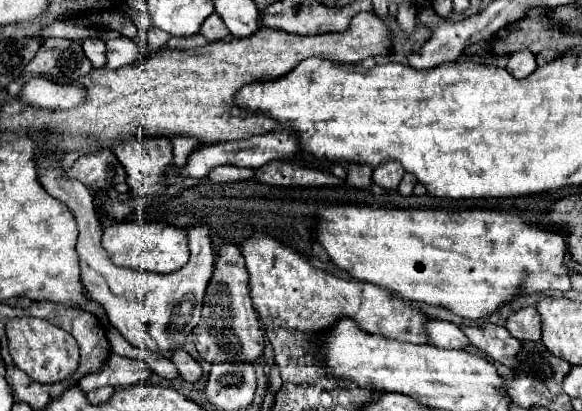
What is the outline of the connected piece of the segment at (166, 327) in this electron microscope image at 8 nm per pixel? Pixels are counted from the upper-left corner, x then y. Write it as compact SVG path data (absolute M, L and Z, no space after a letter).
M40 153L36 161L38 179L44 189L66 203L76 217L78 223L78 259L80 259L80 283L86 295L98 301L108 315L108 321L136 347L158 351L164 357L170 357L176 349L186 343L186 337L200 321L200 311L204 303L206 287L214 273L214 253L210 245L210 231L206 225L196 225L188 229L188 243L190 243L190 261L186 267L166 273L154 275L146 271L134 271L126 267L118 267L110 261L108 253L100 247L100 219L96 213L94 197L82 181L66 177L66 169L62 169L62 153Z

